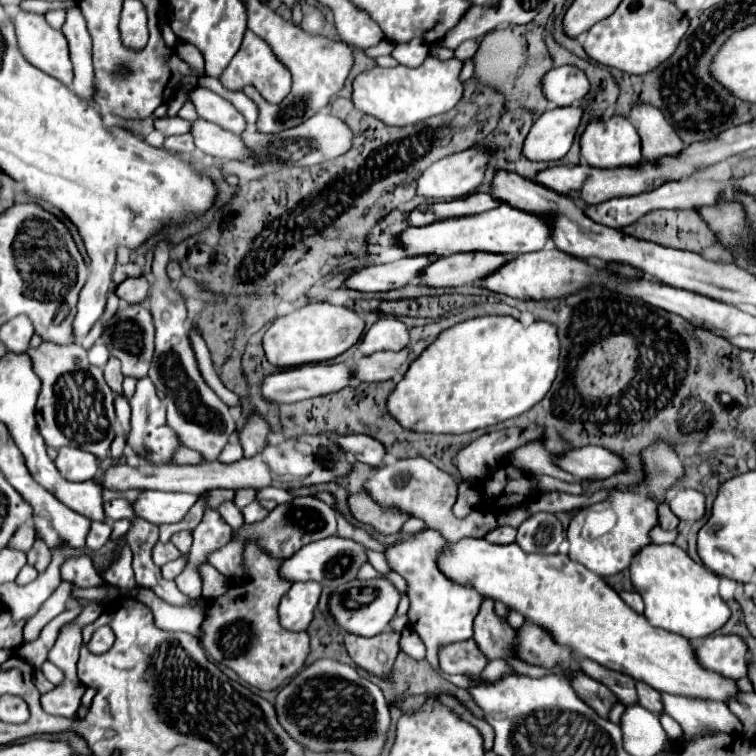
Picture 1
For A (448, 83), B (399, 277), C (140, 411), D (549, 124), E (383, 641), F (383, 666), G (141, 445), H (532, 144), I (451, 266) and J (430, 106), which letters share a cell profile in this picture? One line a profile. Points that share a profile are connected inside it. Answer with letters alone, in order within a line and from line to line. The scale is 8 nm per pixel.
A J
B
C G
D H
E F
I

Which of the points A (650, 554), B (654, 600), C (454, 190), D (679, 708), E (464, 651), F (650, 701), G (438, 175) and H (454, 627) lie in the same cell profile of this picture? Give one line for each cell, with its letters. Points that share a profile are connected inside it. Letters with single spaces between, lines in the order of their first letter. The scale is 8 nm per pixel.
A B
C G
D
E
F
H

